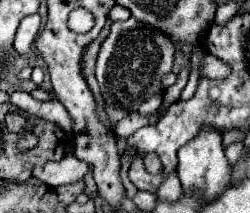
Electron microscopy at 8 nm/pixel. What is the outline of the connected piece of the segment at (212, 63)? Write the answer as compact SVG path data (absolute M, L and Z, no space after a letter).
M206 54L204 58L204 64L202 64L202 76L206 78L228 78L230 74L230 66L226 66L226 62L218 60L216 56L212 54Z

